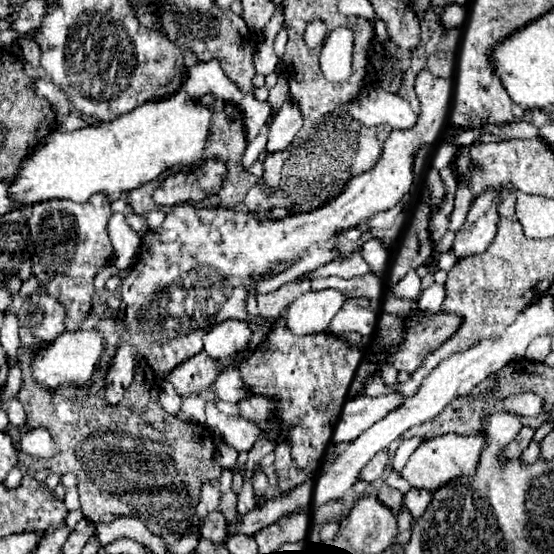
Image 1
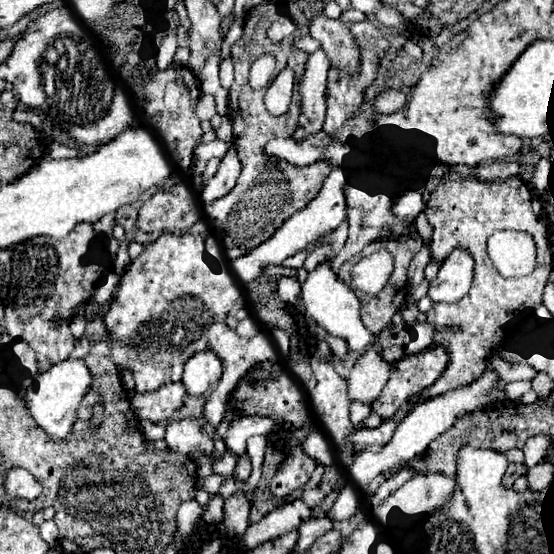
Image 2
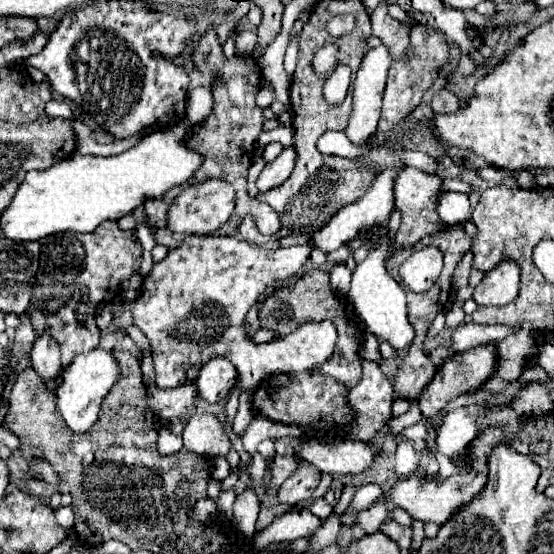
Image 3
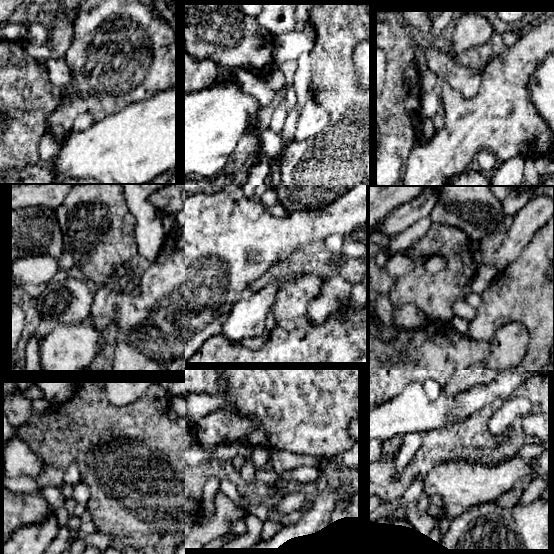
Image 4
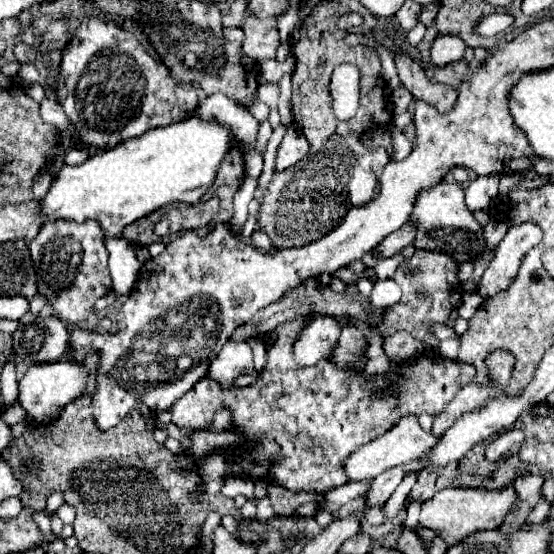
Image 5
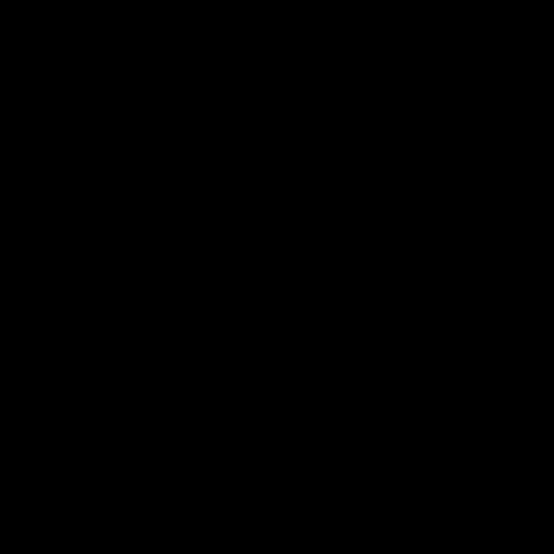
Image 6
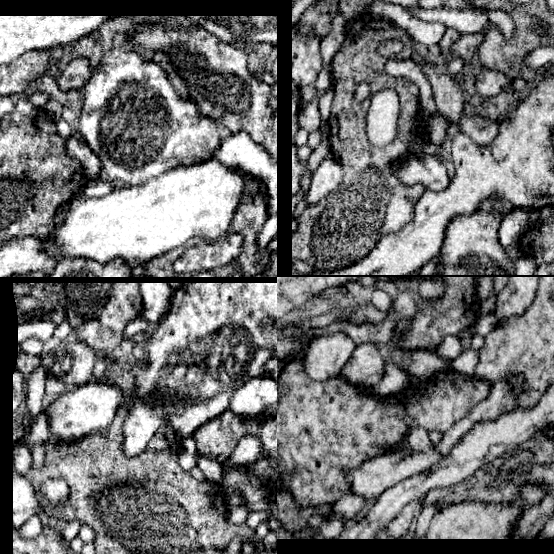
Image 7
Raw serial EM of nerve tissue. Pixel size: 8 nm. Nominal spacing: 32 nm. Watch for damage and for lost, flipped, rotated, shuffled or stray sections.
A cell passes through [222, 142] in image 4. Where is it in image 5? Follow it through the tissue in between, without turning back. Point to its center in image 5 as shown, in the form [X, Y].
[177, 162]

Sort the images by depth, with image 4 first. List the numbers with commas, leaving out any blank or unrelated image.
4, 5, 7, 1, 2, 3

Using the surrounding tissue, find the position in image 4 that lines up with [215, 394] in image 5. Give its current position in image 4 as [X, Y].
[224, 353]

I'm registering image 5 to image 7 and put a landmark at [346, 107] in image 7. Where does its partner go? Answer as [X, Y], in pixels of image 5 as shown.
[307, 81]

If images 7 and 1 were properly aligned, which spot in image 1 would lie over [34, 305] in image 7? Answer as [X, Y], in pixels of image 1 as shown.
[1, 258]

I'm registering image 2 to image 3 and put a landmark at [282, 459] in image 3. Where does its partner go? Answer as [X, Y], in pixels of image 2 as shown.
[271, 451]

